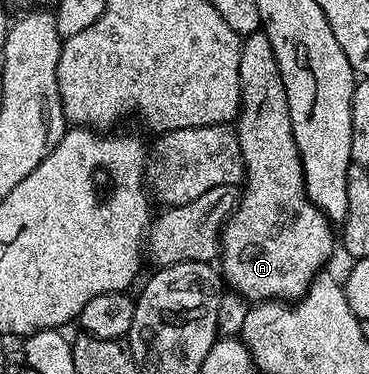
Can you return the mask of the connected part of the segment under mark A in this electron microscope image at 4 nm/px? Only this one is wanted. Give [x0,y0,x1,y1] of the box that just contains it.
[220,30,336,302]

